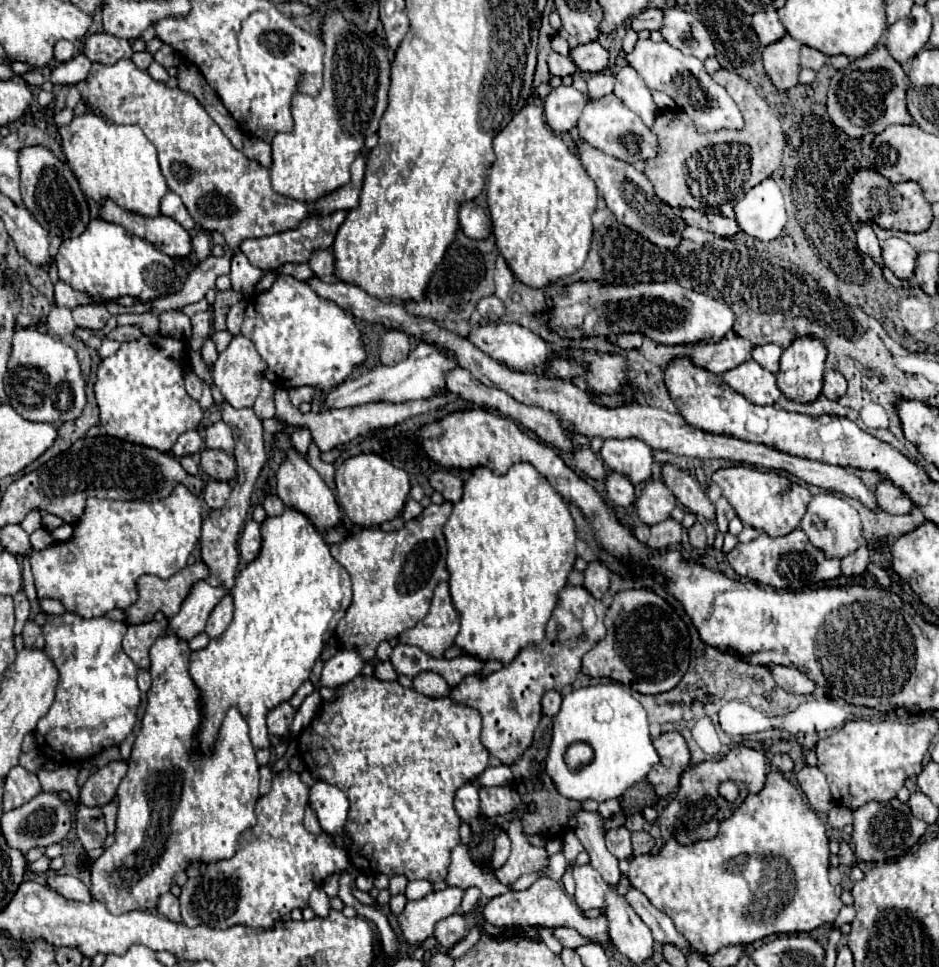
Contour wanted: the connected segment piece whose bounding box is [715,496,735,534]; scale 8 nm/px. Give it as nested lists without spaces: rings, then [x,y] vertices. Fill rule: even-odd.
[[[723,496],[715,502],[715,506],[717,506],[717,528],[719,528],[719,532],[725,534],[729,520],[735,516],[735,510]]]

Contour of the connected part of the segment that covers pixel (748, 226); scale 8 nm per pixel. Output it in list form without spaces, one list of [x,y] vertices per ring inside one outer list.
[[[771,178],[753,186],[733,210],[741,230],[761,242],[775,240],[785,226],[783,194]]]

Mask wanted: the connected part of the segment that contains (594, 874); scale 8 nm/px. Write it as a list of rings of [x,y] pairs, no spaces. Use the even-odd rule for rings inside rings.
[[[591,864],[573,868],[573,876],[575,876],[575,902],[581,910],[591,910],[591,908],[601,908],[605,902],[605,894],[609,890],[609,886],[605,884],[605,880],[601,878],[601,874],[591,868]]]

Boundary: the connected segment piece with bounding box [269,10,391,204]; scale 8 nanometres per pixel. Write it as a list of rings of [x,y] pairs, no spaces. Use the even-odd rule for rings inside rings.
[[[327,12],[323,20],[325,76],[319,96],[293,96],[295,126],[291,134],[277,134],[271,142],[273,190],[297,202],[315,202],[345,186],[351,178],[349,166],[365,146],[365,138],[375,134],[387,108],[389,58],[365,30],[353,26],[341,12]]]

